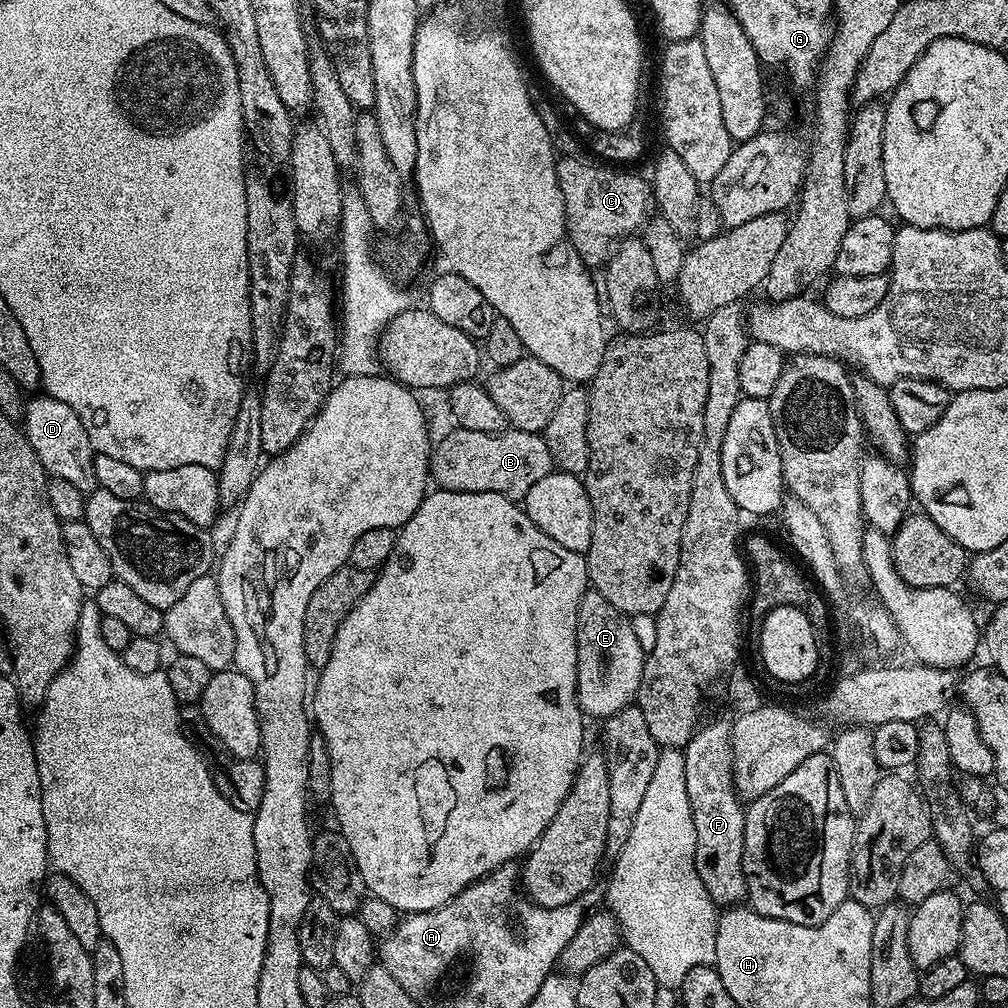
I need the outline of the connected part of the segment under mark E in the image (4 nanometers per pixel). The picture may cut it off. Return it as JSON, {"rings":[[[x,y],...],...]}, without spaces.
{"rings":[[[594,590],[585,592],[580,609],[578,610],[578,682],[576,683],[576,697],[580,703],[580,710],[585,717],[605,716],[611,718],[619,712],[625,711],[635,701],[636,692],[640,689],[640,679],[644,669],[645,645],[640,645],[636,632],[632,629],[633,621],[624,613],[619,612],[602,594]]]}

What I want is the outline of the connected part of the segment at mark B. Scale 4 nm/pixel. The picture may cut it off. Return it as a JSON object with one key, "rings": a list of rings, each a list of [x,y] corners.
{"rings":[[[459,426],[453,429],[441,440],[435,441],[428,458],[428,474],[437,489],[445,492],[493,492],[502,494],[508,500],[520,502],[523,501],[526,490],[534,486],[534,482],[546,478],[546,474],[554,471],[550,446],[546,446],[541,433],[523,432],[513,427],[499,434],[482,434],[478,430],[466,430]]]}

